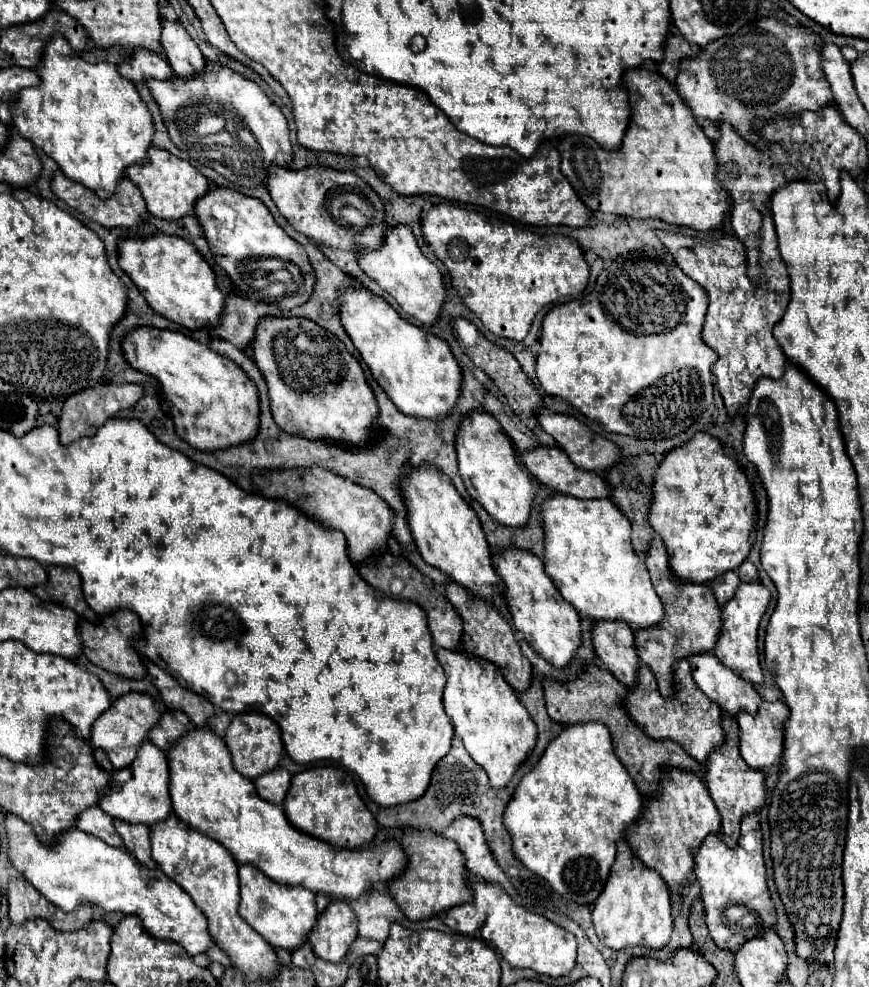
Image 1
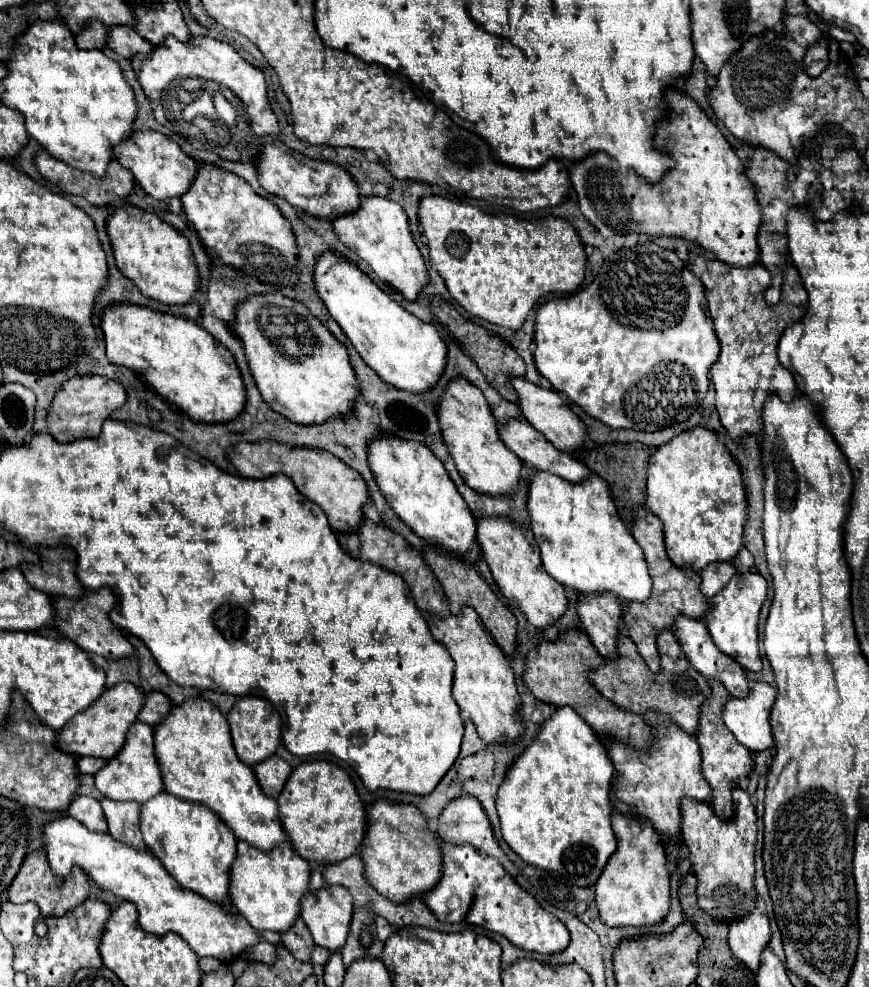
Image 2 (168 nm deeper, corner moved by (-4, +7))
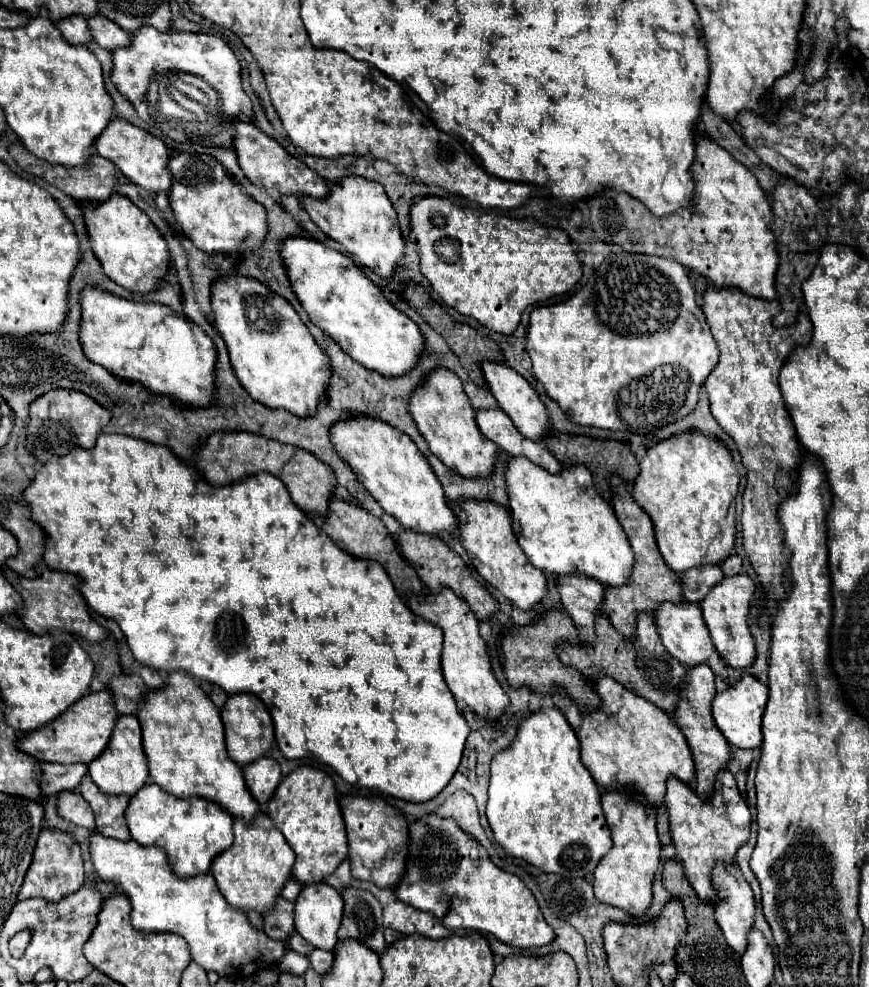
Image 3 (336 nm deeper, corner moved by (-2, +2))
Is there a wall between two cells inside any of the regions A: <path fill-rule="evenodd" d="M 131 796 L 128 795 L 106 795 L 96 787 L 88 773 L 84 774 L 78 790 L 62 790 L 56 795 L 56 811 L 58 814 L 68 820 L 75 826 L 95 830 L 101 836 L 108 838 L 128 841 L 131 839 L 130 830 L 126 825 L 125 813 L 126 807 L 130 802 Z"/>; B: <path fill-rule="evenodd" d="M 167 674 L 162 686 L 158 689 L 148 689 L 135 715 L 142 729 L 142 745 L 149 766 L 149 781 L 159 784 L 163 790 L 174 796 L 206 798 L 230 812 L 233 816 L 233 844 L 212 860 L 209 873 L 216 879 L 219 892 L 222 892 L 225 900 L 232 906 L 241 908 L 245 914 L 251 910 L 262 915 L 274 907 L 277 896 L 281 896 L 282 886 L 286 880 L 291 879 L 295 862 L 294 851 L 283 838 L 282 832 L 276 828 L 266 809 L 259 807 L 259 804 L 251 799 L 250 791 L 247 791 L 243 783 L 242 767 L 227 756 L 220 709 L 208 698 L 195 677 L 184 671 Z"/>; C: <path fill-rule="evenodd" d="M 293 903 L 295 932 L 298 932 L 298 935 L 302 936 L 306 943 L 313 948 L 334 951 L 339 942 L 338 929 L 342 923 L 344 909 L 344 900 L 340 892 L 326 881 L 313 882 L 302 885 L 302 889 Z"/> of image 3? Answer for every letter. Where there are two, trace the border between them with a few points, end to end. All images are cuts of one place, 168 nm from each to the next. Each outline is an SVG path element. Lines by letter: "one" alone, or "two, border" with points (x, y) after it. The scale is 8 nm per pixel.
A: two, border (78, 790), (78, 793), (91, 807), (95, 829)
B: two, border (262, 808), (249, 822), (237, 817), (233, 819)
C: one

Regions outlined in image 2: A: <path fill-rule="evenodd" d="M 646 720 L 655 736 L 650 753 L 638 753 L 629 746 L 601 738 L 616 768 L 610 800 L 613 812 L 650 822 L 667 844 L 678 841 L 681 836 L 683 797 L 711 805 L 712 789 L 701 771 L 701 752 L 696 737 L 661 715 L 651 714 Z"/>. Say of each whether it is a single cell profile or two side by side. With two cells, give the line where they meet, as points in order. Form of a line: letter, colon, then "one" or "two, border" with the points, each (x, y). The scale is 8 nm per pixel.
A: one

